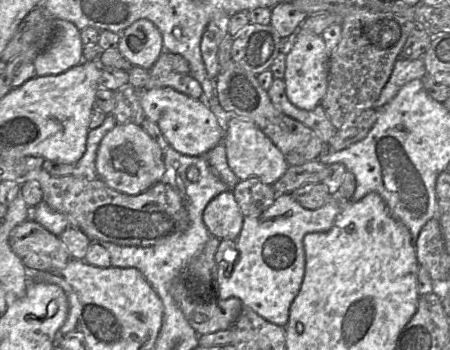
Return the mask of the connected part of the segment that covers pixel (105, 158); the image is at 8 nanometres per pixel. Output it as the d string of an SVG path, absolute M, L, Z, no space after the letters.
M119 124L105 134L97 153L95 166L98 178L107 186L129 195L140 194L161 181L165 173L164 150L141 125Z

